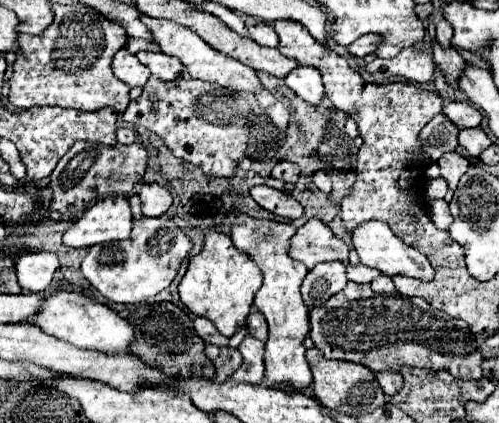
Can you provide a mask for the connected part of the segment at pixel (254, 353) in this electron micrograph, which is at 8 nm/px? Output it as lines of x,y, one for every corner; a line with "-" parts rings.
245,336
243,342
239,344
239,352
243,354
243,364
241,368
227,380
233,382
249,382
249,384
259,384
261,376
265,372
263,366
263,342
251,336

